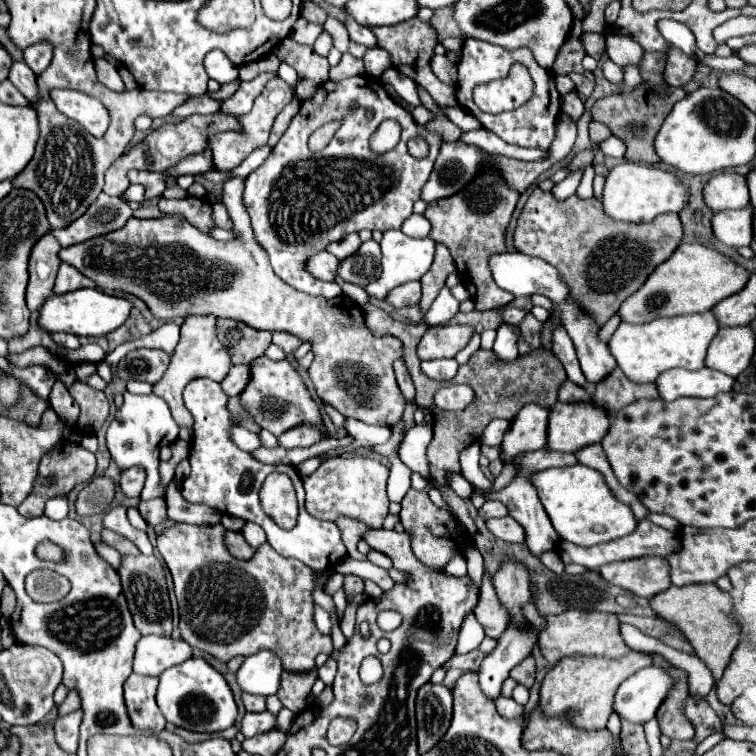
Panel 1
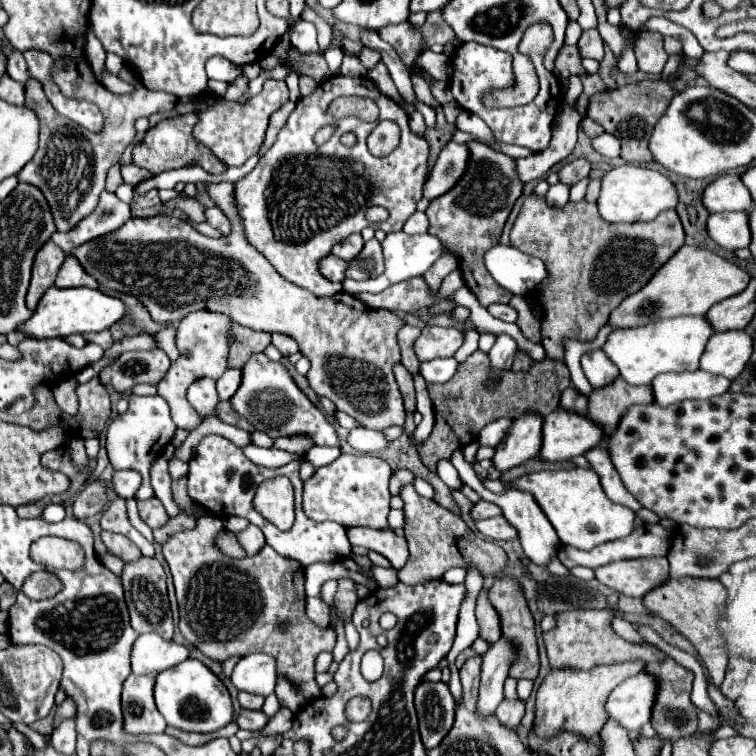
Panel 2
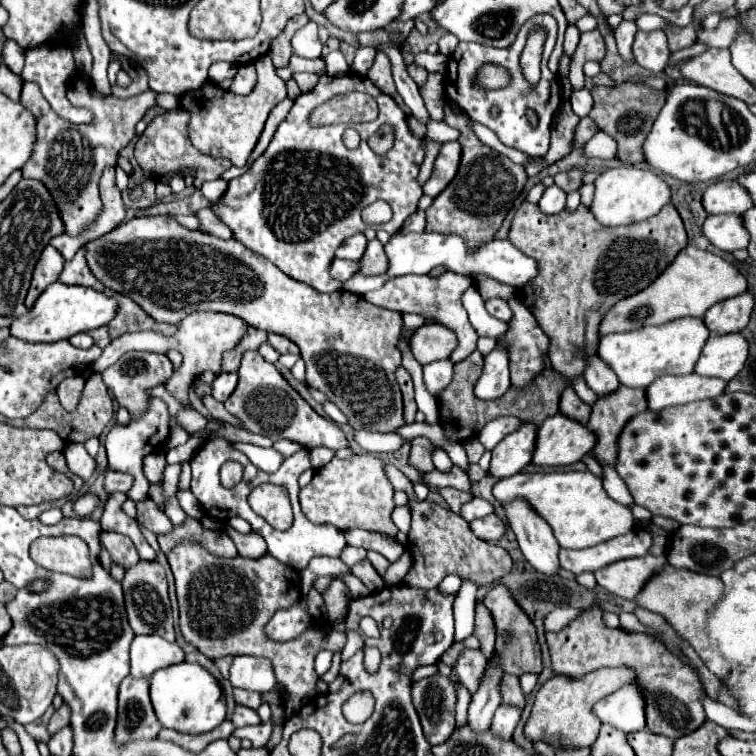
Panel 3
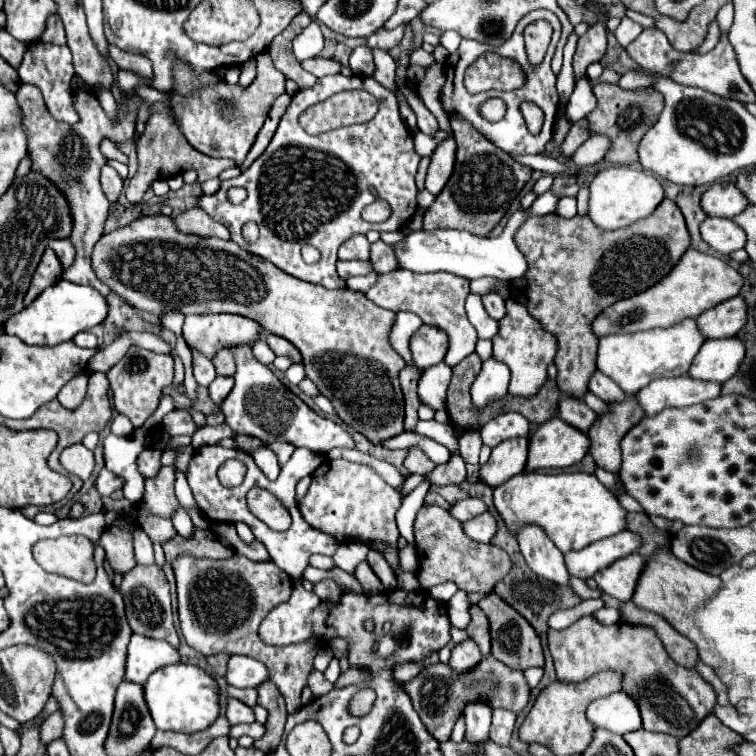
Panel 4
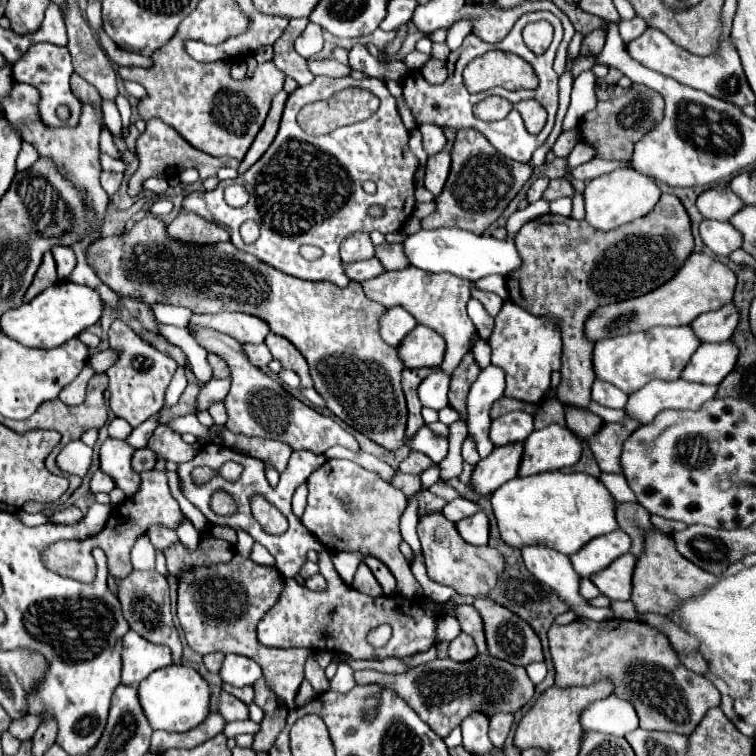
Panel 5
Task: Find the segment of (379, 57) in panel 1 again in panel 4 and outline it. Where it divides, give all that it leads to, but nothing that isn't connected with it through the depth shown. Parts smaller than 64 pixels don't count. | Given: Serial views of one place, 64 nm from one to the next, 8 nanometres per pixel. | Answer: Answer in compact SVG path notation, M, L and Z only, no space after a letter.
M358 46L352 50L350 54L350 68L356 74L364 74L364 76L372 76L376 66L372 60L372 50L368 46Z

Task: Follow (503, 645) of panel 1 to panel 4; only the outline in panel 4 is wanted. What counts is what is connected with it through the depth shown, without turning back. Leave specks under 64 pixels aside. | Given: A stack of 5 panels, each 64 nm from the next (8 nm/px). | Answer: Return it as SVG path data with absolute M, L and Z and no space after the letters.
M478 700L474 704L468 704L468 708L464 710L466 740L472 744L484 744L488 740L490 718L492 718L492 708L486 702Z

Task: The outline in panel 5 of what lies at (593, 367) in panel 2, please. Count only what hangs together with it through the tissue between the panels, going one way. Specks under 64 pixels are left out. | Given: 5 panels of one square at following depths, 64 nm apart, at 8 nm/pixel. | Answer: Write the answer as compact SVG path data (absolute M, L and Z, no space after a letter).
M596 380L592 386L592 400L606 408L624 408L628 396L624 392L620 392L614 384L604 384L604 382Z

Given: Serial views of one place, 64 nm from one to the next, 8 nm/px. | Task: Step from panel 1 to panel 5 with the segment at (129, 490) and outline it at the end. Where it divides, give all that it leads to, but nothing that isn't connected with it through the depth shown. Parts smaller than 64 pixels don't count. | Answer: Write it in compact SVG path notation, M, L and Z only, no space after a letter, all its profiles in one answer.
M94 472L94 476L92 476L92 480L90 480L90 490L96 494L96 492L110 492L112 490L112 478L110 476L106 476L104 472Z

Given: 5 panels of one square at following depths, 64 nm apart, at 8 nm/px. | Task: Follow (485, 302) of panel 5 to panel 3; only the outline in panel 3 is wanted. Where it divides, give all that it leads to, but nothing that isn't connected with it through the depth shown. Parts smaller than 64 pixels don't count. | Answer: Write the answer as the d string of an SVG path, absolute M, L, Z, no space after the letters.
M490 298L490 300L486 300L486 310L488 310L494 318L504 320L504 322L508 322L508 320L512 318L512 312L510 312L508 304L506 304L502 298Z

